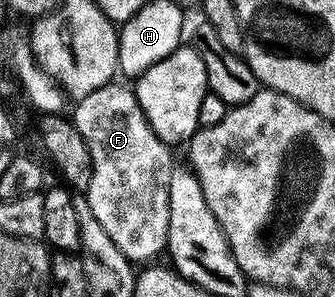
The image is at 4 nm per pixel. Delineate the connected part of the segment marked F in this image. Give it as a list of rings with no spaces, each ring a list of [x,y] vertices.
[[[112,83],[95,89],[94,93],[89,93],[87,97],[78,100],[74,107],[75,111],[71,113],[71,118],[86,142],[88,152],[91,153],[91,181],[85,190],[91,213],[130,262],[147,263],[154,260],[151,258],[160,252],[162,254],[168,246],[166,239],[170,220],[170,194],[167,185],[170,184],[171,173],[175,166],[168,144],[162,142],[151,129],[138,103],[136,92],[130,86],[127,88],[119,83]]]

